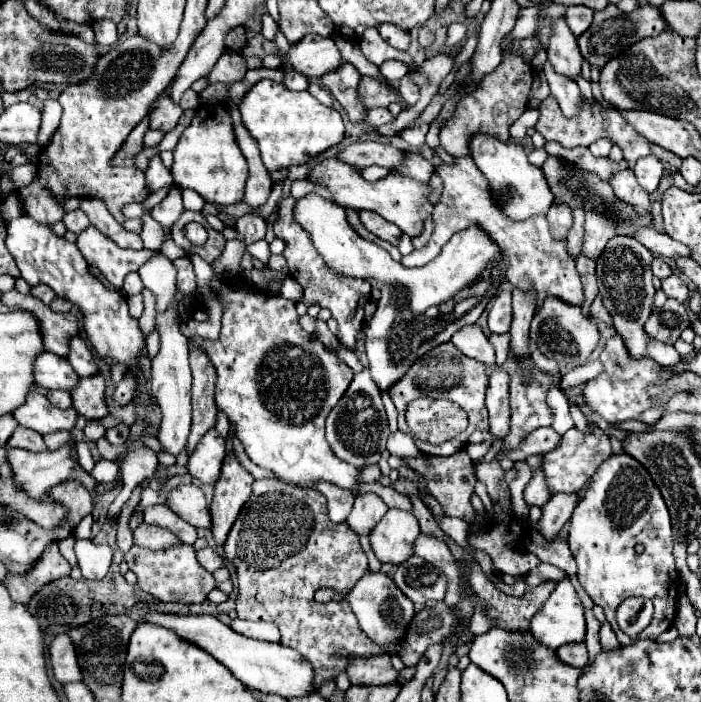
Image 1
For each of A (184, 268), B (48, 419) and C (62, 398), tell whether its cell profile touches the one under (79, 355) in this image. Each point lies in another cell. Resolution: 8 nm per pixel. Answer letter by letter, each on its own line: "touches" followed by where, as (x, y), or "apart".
A: apart
B: apart
C: apart

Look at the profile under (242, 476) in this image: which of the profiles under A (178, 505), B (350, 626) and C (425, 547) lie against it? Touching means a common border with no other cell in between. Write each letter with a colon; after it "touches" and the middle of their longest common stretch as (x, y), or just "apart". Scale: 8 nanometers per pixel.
A: touches (210, 516)
B: touches (239, 512)
C: apart

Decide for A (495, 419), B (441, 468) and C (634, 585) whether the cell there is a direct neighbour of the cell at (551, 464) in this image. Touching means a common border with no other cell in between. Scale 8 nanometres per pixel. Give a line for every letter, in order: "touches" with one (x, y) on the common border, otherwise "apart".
A: apart
B: apart
C: touches (600, 465)

